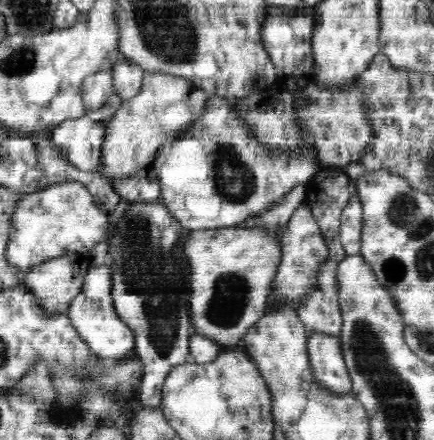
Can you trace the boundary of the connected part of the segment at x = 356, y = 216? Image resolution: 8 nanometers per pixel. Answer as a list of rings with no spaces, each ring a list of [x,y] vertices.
[[[356,194],[350,198],[348,205],[344,208],[341,215],[341,228],[339,232],[346,256],[360,254],[360,235],[363,225],[362,202],[359,195]]]

